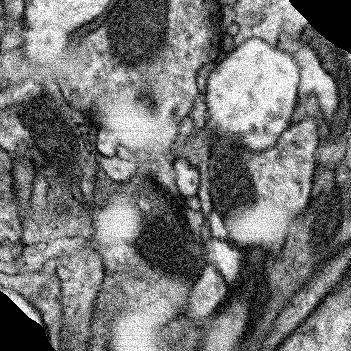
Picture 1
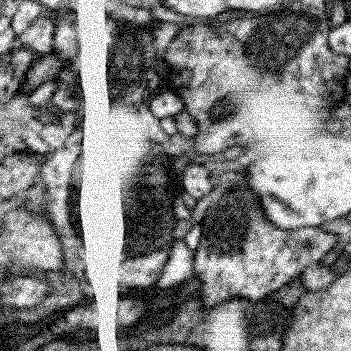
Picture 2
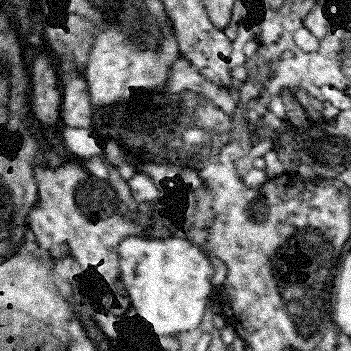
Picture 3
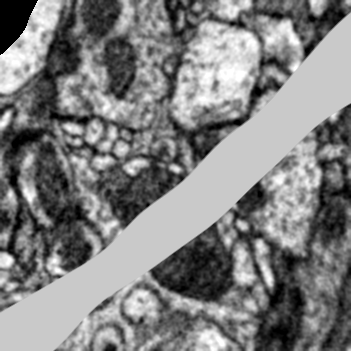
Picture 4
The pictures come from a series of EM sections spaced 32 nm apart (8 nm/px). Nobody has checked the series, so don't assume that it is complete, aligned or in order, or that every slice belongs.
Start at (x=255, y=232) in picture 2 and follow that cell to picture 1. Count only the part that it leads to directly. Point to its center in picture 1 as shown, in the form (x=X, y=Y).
(x=260, y=198)

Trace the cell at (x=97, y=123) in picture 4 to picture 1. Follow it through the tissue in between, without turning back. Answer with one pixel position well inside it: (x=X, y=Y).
(x=107, y=140)

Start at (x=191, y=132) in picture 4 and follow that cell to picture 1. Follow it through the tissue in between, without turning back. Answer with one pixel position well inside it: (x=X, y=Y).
(x=251, y=94)

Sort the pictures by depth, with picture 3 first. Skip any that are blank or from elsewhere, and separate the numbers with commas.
3, 1, 2, 4

